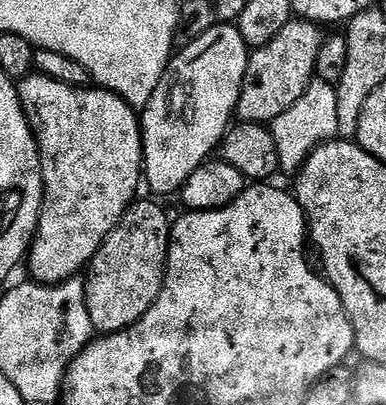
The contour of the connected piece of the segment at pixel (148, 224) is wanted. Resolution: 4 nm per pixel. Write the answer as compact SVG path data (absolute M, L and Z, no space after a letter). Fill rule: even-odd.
M135 200L126 208L117 227L102 240L85 274L87 311L99 334L129 329L154 306L162 289L172 221L166 218L157 200L149 200Z

